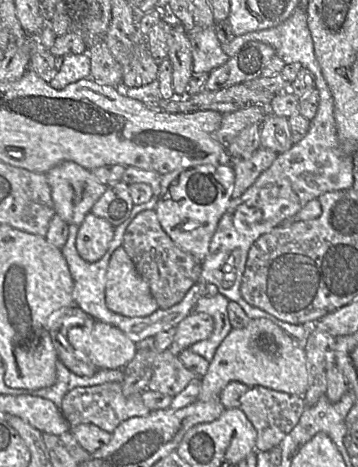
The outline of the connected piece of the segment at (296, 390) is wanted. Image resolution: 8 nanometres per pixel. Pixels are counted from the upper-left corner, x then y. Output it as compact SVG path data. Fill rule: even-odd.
M264 318L251 319L250 323L241 329L233 329L219 345L207 373L200 377L201 390L197 397L199 401L218 400L222 390L230 382L241 382L250 387L263 386L275 391L284 392L292 395L304 395L310 384L310 373L306 354L299 341L286 336L277 325ZM264 335L274 335L279 349L275 353L268 353L260 347L260 338Z

